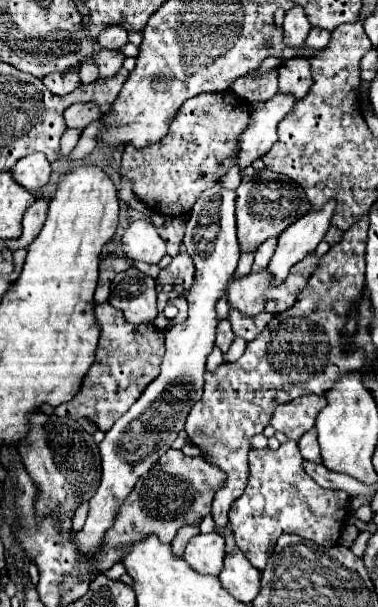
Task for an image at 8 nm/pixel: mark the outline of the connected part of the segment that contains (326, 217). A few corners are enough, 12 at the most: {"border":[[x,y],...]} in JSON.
{"border":[[335,198],[279,236],[269,262],[275,284],[323,240]]}

